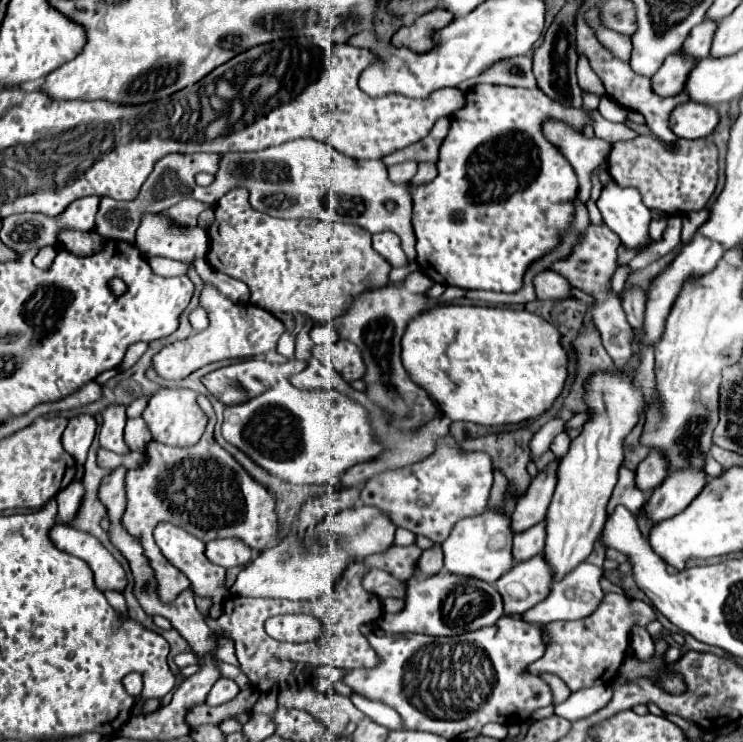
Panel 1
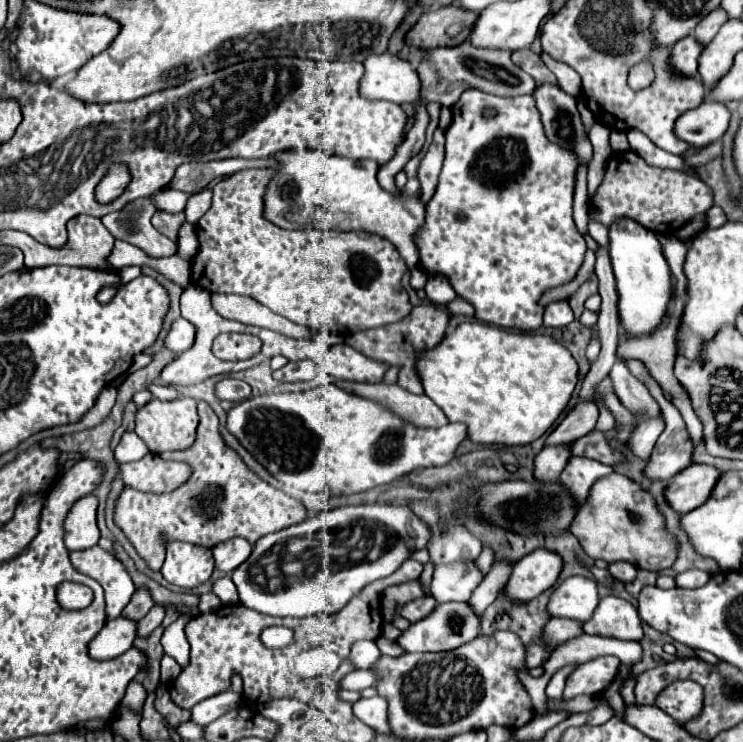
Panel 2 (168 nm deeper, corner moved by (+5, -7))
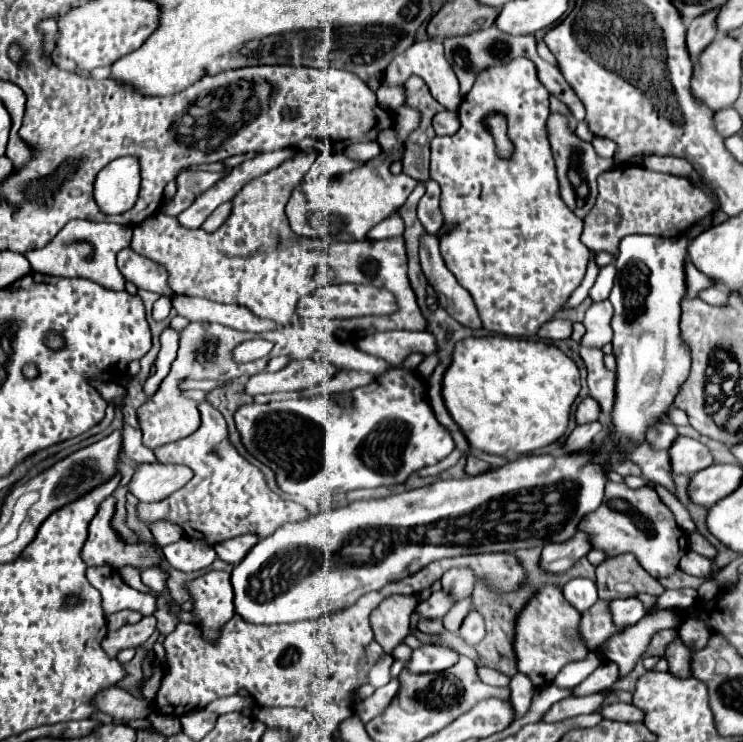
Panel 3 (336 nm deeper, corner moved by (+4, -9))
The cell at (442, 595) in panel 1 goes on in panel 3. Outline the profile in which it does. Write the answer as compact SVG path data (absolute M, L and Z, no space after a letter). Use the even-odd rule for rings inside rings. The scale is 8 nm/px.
M421 646L417 650L413 650L413 656L407 664L407 668L413 674L427 674L427 672L443 672L449 666L453 666L453 662L457 662L457 654L449 648L441 648L441 646Z

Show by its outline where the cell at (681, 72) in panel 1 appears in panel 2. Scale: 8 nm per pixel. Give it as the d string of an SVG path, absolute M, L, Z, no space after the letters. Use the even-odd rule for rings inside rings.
M688 36L686 40L676 42L676 46L670 52L672 72L682 74L682 76L696 76L700 52L702 52L702 46L694 40L694 36Z

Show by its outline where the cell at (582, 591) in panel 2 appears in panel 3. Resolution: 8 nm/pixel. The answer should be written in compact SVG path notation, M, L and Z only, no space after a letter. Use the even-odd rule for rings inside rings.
M573 578L563 586L563 594L579 612L589 610L597 602L597 586L589 578Z

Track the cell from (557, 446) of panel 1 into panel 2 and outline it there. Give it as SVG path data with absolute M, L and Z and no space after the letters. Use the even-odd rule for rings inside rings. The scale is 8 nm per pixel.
M594 402L578 404L546 438L546 446L558 446L558 444L568 444L572 440L578 440L580 436L586 434L586 430L594 430L596 420L598 420L598 408Z

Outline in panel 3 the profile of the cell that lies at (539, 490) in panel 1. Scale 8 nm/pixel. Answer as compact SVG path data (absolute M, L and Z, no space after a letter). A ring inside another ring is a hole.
M591 422L591 424L581 424L581 426L577 426L577 428L569 434L569 438L567 438L565 446L563 446L563 452L565 452L565 450L583 450L585 446L589 446L589 442L593 442L593 440L599 436L601 430L603 430L601 422Z

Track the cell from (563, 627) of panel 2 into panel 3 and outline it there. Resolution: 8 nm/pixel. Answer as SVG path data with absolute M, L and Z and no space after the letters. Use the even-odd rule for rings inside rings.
M555 584L539 586L515 620L513 650L517 658L517 672L527 676L539 674L545 678L545 684L553 684L555 676L565 664L583 660L587 656L577 628L579 612L565 600L563 590Z

